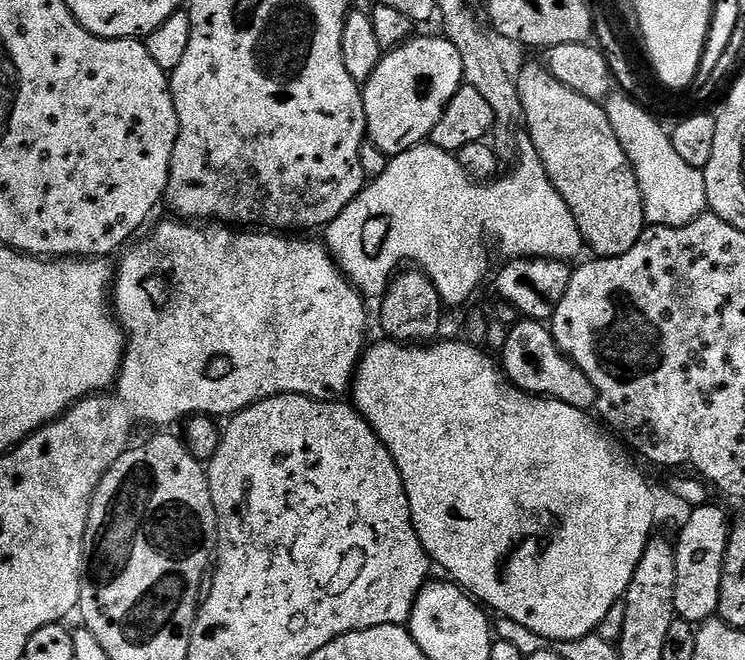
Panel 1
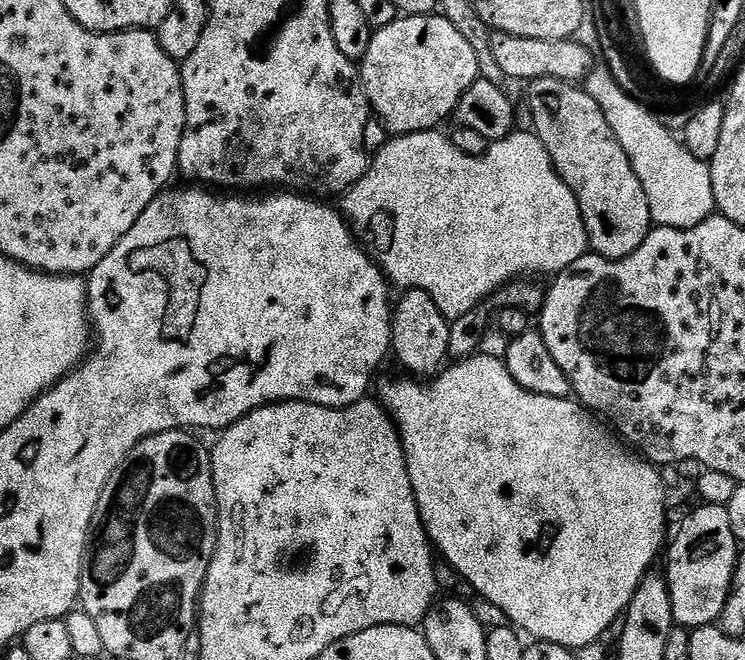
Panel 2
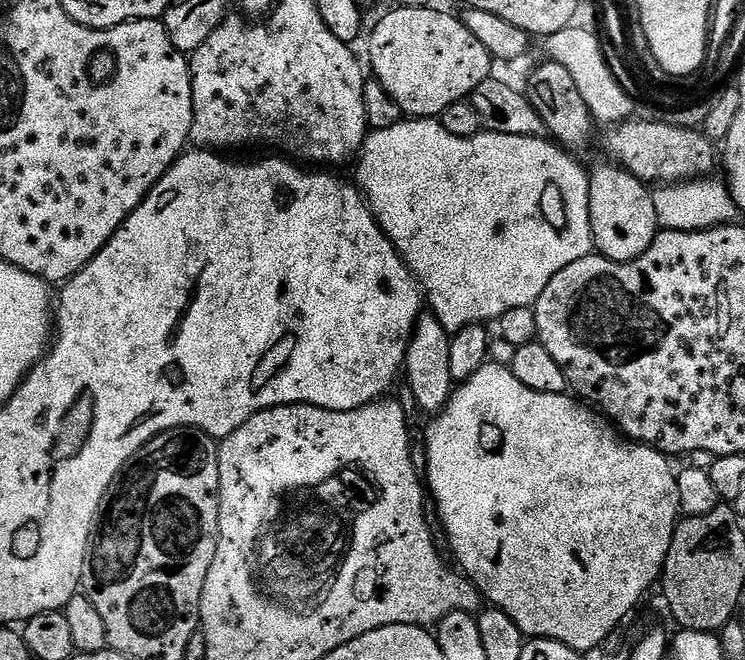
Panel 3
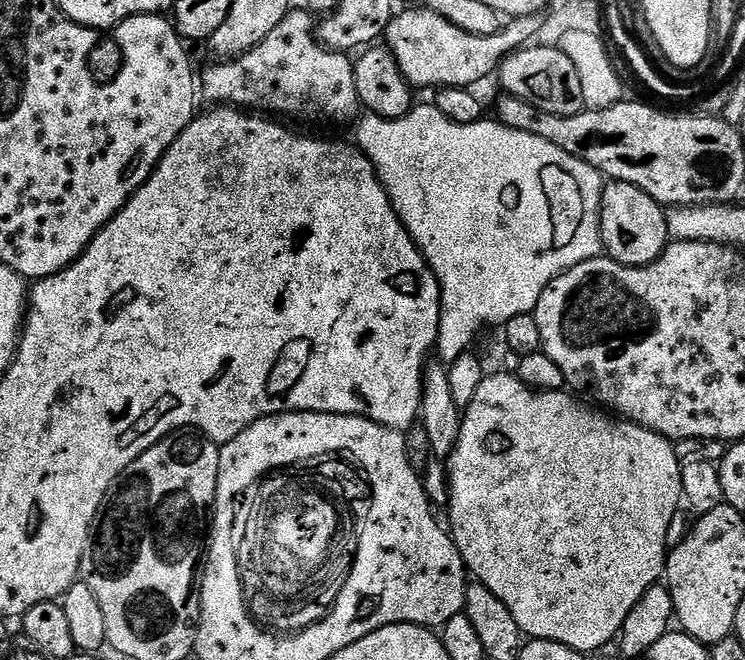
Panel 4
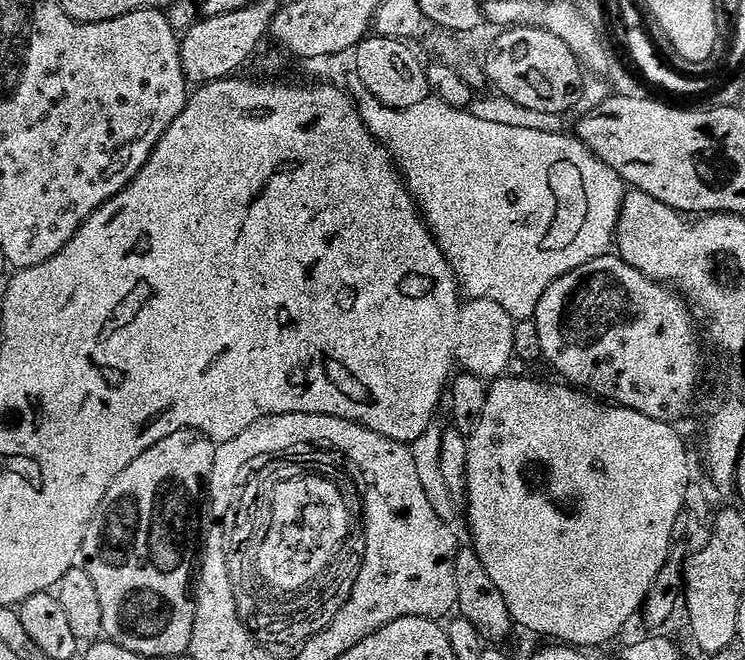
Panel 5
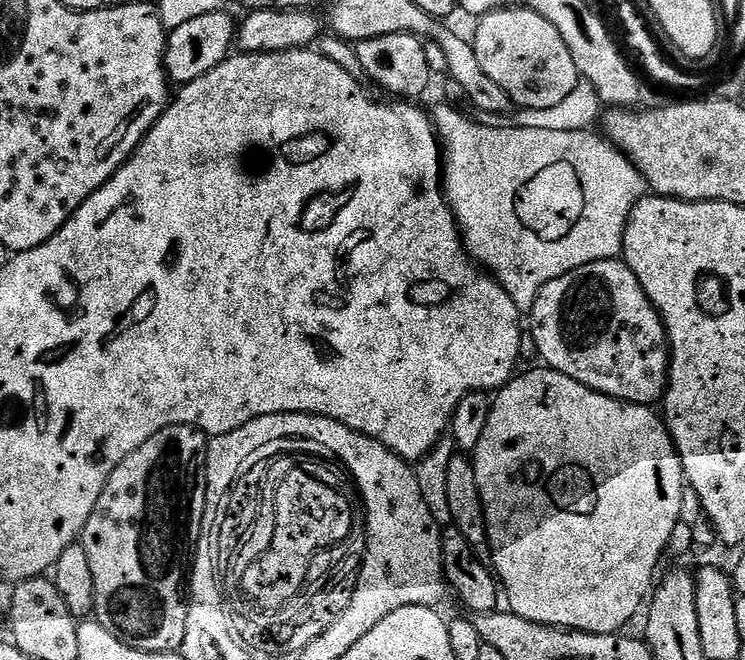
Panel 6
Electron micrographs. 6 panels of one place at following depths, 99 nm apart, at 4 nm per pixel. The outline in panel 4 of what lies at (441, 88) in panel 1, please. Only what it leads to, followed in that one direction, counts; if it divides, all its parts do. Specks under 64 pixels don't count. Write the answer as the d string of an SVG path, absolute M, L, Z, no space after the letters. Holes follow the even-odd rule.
M420 6L414 10L399 11L393 17L384 38L405 78L413 87L472 88L491 73L493 75L505 57L527 47L537 30L545 23L546 15L543 11L513 17L499 31L484 36L468 34L447 22L441 15Z

